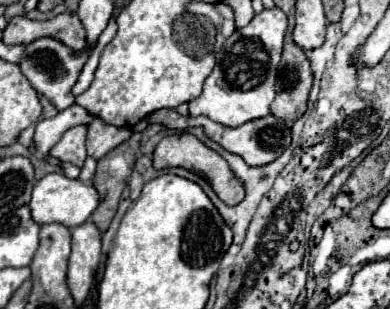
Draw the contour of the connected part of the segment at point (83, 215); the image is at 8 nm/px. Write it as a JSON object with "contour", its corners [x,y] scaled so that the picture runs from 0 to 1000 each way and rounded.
{"contour":[[[118,563],[82,621],[82,647],[77,647],[77,673],[82,673],[82,706],[97,725],[128,725],[128,718],[154,718],[174,738],[185,731],[205,731],[215,725],[236,686],[251,673],[251,621],[236,595],[221,595],[210,583],[185,583],[169,576],[164,563]]]}

